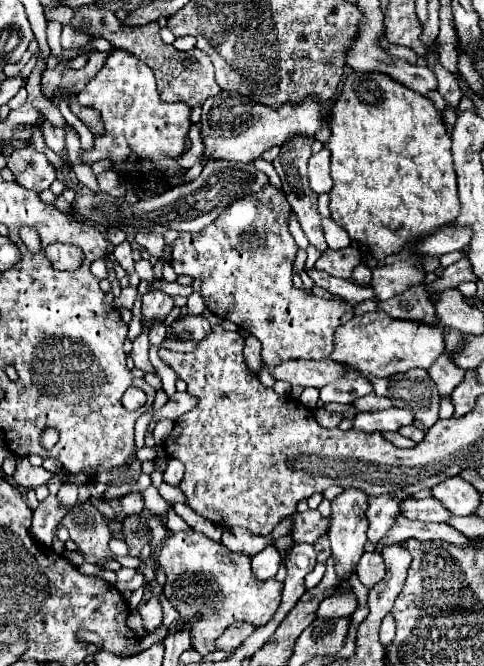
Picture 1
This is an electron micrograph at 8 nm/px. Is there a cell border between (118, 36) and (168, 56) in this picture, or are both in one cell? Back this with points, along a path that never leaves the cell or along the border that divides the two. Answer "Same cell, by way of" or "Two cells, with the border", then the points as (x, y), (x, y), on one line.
Same cell, by way of (142, 41)

